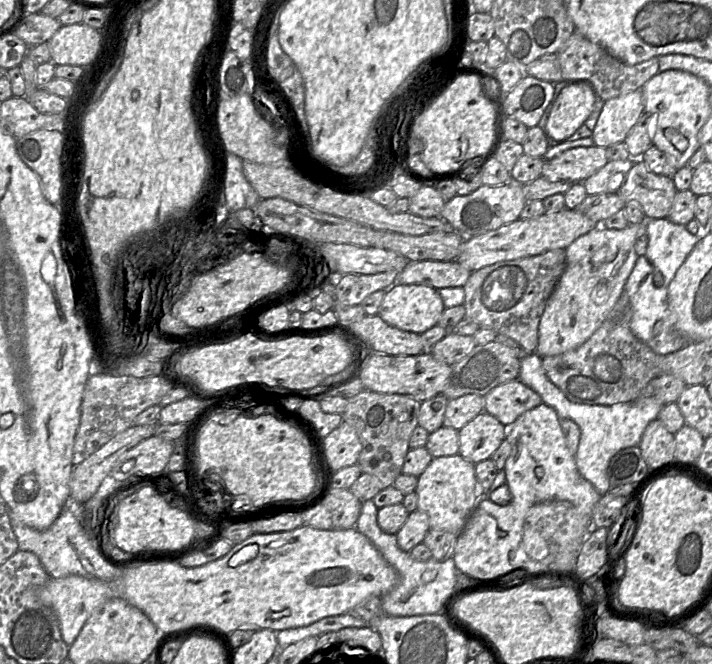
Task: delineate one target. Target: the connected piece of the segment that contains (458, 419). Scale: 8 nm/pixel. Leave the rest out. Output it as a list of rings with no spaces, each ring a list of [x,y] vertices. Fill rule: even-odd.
[[[467,394],[448,400],[443,418],[443,426],[460,430],[484,411],[483,397],[475,394]]]

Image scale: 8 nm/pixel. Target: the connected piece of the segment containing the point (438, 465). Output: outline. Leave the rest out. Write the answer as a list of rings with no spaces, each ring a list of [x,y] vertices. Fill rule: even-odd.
[[[460,454],[433,458],[418,476],[415,493],[417,509],[428,515],[430,529],[459,535],[478,503],[475,464]]]

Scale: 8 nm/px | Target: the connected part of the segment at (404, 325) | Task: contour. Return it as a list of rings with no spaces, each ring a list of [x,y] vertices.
[[[396,282],[385,290],[378,315],[393,327],[422,335],[438,324],[444,309],[435,288]]]

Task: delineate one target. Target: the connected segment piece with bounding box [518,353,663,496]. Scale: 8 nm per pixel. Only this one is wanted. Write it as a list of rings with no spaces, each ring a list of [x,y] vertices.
[[[537,353],[529,354],[520,360],[518,379],[535,391],[542,402],[551,407],[560,419],[573,421],[580,430],[578,450],[574,455],[578,473],[603,496],[611,488],[608,479],[608,466],[613,456],[619,451],[639,447],[646,427],[658,418],[662,405],[645,397],[634,402],[618,403],[612,406],[583,405],[569,401],[566,396],[552,384],[542,368],[542,358]]]

